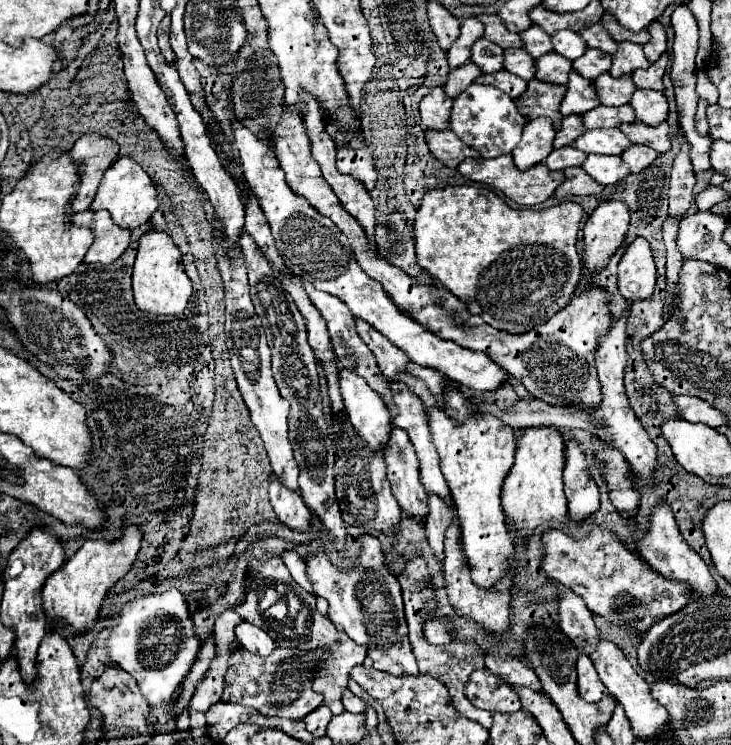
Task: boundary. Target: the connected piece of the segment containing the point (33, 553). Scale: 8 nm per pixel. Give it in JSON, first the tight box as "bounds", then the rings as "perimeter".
{"bounds":[1,527,65,683],"perimeter":[[[35,527],[23,541],[21,545],[11,553],[9,557],[9,565],[5,567],[5,575],[3,575],[3,583],[5,583],[5,591],[3,591],[3,603],[1,603],[1,623],[5,627],[11,627],[17,635],[15,639],[15,659],[21,671],[21,677],[25,683],[33,683],[37,677],[37,647],[43,639],[43,635],[47,633],[47,619],[45,619],[45,611],[41,607],[41,587],[45,583],[45,579],[57,571],[57,567],[61,567],[61,563],[65,563],[63,557],[63,543],[55,537],[49,529],[39,529]]]}

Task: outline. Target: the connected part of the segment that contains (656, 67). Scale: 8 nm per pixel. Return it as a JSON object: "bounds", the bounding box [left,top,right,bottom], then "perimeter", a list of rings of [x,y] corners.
{"bounds":[633,55,669,91],"perimeter":[[[663,55],[657,63],[653,63],[649,69],[637,69],[633,73],[633,81],[637,87],[641,89],[655,89],[655,91],[663,91],[663,73],[667,69],[669,63],[669,55]]]}

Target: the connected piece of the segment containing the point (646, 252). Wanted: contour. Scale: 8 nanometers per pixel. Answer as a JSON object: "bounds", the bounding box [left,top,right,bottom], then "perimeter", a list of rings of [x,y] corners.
{"bounds":[619,239,655,301],"perimeter":[[[635,239],[619,263],[619,293],[629,301],[649,299],[655,289],[655,263],[645,239]]]}

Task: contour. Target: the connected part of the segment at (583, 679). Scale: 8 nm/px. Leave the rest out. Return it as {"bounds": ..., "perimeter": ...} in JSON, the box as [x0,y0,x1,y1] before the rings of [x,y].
{"bounds":[577,655,605,703],"perimeter":[[[581,655],[577,661],[577,691],[587,703],[597,703],[605,695],[605,685],[587,655]]]}

